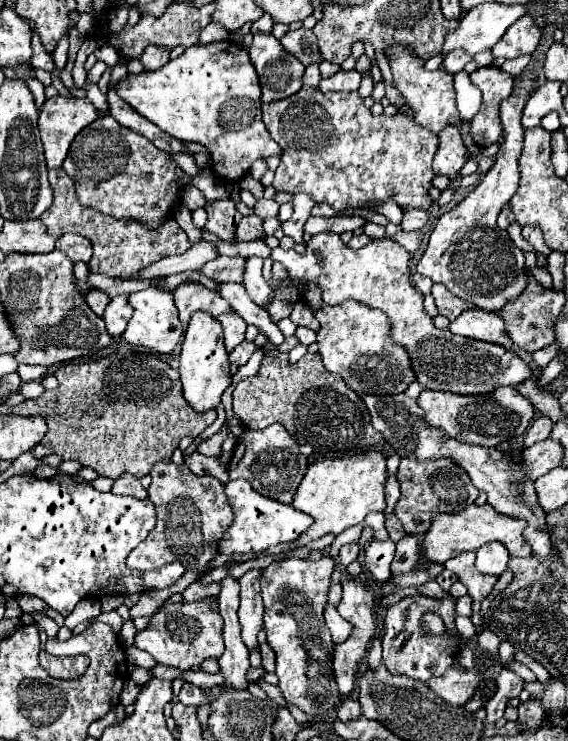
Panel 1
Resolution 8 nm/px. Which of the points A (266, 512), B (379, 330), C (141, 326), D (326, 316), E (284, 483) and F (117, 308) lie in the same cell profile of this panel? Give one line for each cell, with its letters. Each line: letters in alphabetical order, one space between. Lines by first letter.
A
B D
C
E
F

